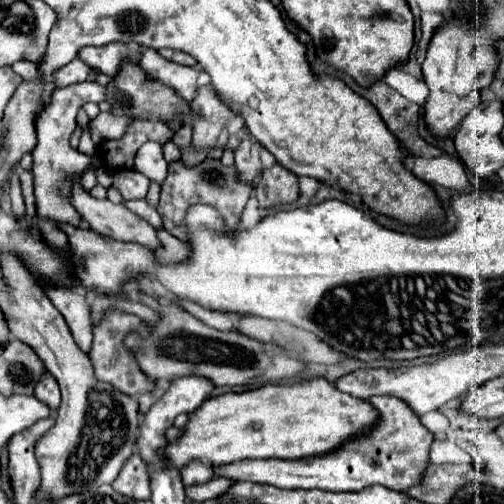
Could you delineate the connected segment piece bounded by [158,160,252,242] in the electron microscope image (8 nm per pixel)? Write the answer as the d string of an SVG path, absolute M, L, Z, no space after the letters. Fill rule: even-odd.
M204 160L196 168L186 168L182 162L176 162L176 164L170 164L168 178L162 184L158 212L164 216L166 232L170 232L172 236L186 242L188 240L188 226L184 226L184 216L186 216L190 206L194 206L194 204L214 206L222 214L224 232L228 232L228 230L236 228L236 224L242 216L242 210L250 198L250 192L252 192L250 186L244 186L236 180L236 168L234 166L226 168L226 166L222 166L222 162Z

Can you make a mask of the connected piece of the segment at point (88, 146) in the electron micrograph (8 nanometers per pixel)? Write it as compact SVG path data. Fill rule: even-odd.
M88 128L82 132L80 146L78 146L78 152L82 152L82 154L88 154L88 156L96 154L96 144L90 140L90 132L88 132Z

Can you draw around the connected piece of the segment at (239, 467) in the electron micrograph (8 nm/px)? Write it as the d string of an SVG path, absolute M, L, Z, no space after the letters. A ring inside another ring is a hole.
M372 396L370 404L380 412L380 422L364 434L360 440L344 444L340 452L326 456L314 456L310 460L242 460L234 464L214 466L214 476L228 478L232 482L256 482L272 484L276 488L306 488L306 490L332 490L332 492L360 492L362 488L382 484L386 488L404 492L418 472L428 464L428 452L434 436L422 426L420 418L408 408L408 404L396 396Z

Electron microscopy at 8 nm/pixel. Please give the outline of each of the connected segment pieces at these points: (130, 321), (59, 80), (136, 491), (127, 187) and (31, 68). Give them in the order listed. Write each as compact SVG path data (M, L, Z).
M108 310L106 316L102 318L102 324L94 328L94 346L90 350L90 360L92 360L92 366L94 366L94 376L98 380L114 384L114 388L118 388L120 392L126 392L130 396L138 396L138 394L144 394L144 392L152 392L156 388L156 384L150 378L146 378L146 374L142 374L134 356L124 346L124 336L130 330L138 330L142 336L148 334L142 318L138 318L134 314L120 312L120 310Z
M74 58L62 70L56 72L56 84L60 88L66 84L78 84L78 82L84 82L88 78L88 74L90 74L90 68L86 64L82 64L82 60Z
M136 452L126 460L118 478L112 482L112 488L118 494L130 496L134 500L150 498L150 478L148 478L146 466L142 464L142 458Z
M114 172L114 184L112 184L126 200L140 200L146 196L150 180L140 172Z
M22 60L15 62L11 68L25 80L38 80L40 78L40 71L36 62Z

